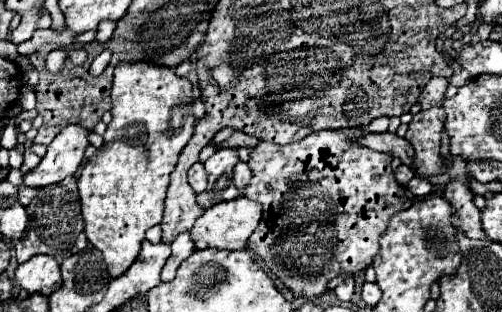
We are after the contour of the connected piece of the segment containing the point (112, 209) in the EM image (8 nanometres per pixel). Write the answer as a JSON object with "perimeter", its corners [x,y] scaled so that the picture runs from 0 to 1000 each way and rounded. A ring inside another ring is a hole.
{"perimeter":[[[237,202],[221,285],[221,394],[205,471],[169,522],[157,561],[157,638],[169,753],[205,811],[217,881],[229,894],[273,830],[289,740],[321,715],[337,561],[357,484],[384,433],[384,279],[376,253],[301,202]]]}

